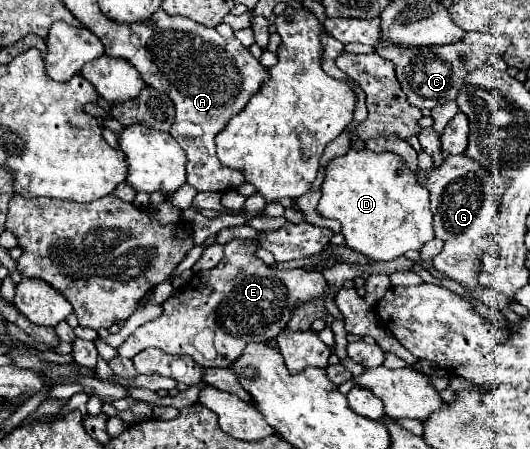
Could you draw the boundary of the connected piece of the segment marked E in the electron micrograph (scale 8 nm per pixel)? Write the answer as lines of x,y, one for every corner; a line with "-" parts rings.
232,239
232,241
228,241
224,245
224,259
208,271
196,273
190,279
188,289
182,289
178,295
170,297
162,305
164,313
158,319
140,325
118,347
118,355
120,357
134,357
142,349
158,347
170,355
190,355
196,363
200,363
204,367
228,367
230,363
234,363
242,355
242,351
248,343
254,343
254,341
264,343
268,339
274,339
278,333
282,333
282,329
286,327
288,319
294,315
298,305
308,303
308,301
316,301
322,297
322,293
326,289
326,279
318,271
272,269
262,259
256,257
258,247
260,247
260,243
256,239

